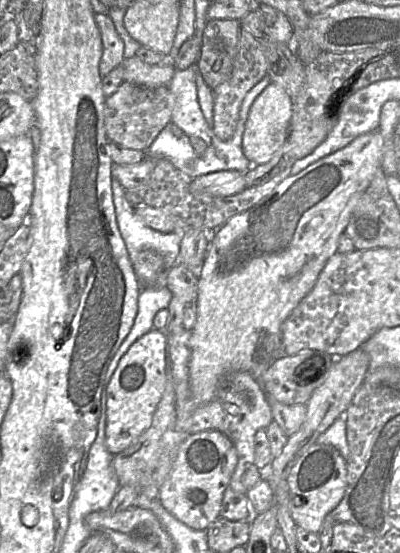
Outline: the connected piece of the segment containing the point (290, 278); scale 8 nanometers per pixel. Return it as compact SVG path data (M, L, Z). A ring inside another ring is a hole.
M378 130L365 133L355 138L346 147L324 157L311 164L296 175L284 179L276 188L267 196L262 198L258 203L242 213L232 216L227 222L220 226L215 232L212 242L209 244L208 252L201 266L198 276L198 295L195 301L197 318L191 334L191 357L189 361L189 388L190 397L176 407L176 422L174 428L168 431L164 436L165 454L162 454L162 464L157 468L151 477L151 483L145 488L138 490L138 497L134 506L148 507L158 499L159 490L167 475L171 471L173 460L177 454L179 446L189 436L190 420L196 408L210 402L217 393L221 380L227 374L235 371L246 371L252 373L261 383L261 375L280 357L283 353L282 345L282 326L287 317L300 303L300 301L314 287L321 271L323 270L328 259L338 252L340 236L344 233L349 222L350 215L356 203L369 187L376 172L381 170L381 161L383 154L384 141Z

